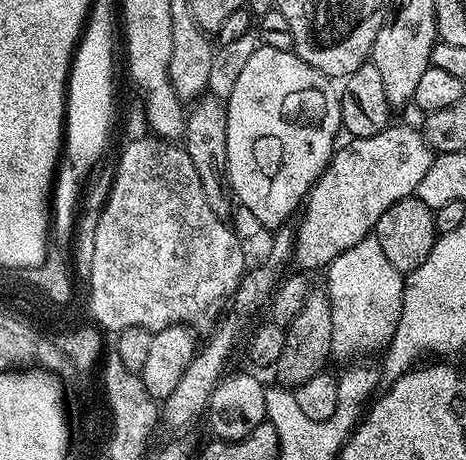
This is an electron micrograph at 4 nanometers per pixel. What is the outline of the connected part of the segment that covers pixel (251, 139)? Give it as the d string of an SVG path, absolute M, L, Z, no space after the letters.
M260 44L257 51L253 51L253 56L249 58L249 63L245 63L245 67L241 71L241 76L237 78L237 83L233 87L233 95L225 98L227 102L227 118L229 119L229 151L227 152L227 174L229 175L229 183L231 184L231 192L234 200L238 202L242 208L253 211L253 215L257 215L257 219L261 219L261 223L267 226L268 230L275 231L280 227L288 224L287 220L291 216L300 212L301 206L306 202L311 188L318 181L319 176L327 170L327 164L335 156L337 148L337 140L335 136L341 133L343 120L341 119L341 107L339 106L340 94L333 86L332 78L326 77L321 71L317 71L313 67L309 67L309 63L305 63L298 55L289 49L274 49L268 45Z

